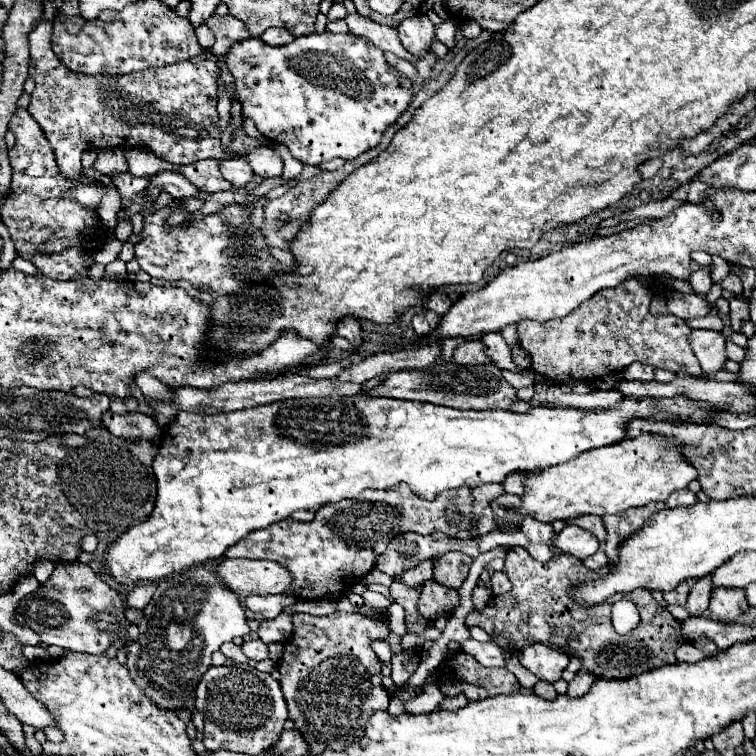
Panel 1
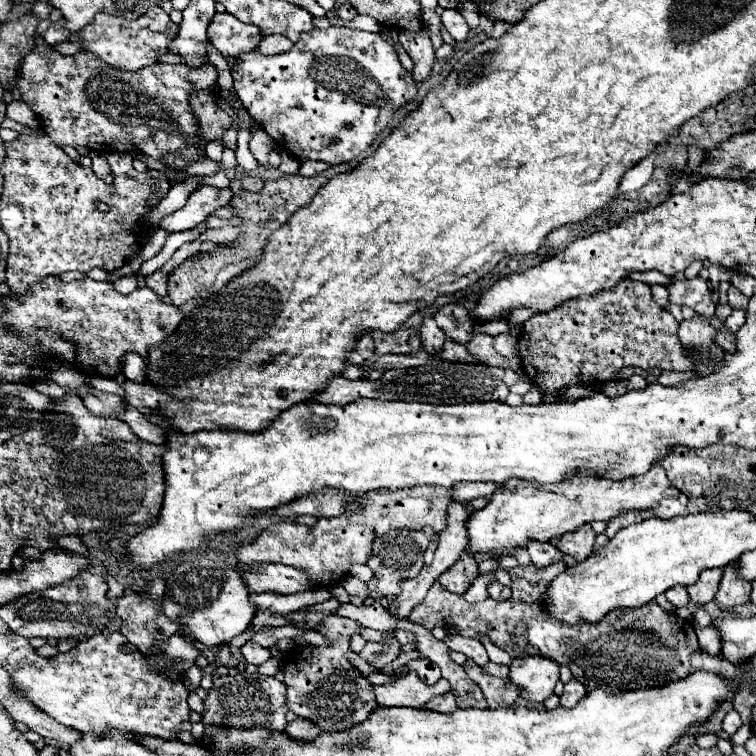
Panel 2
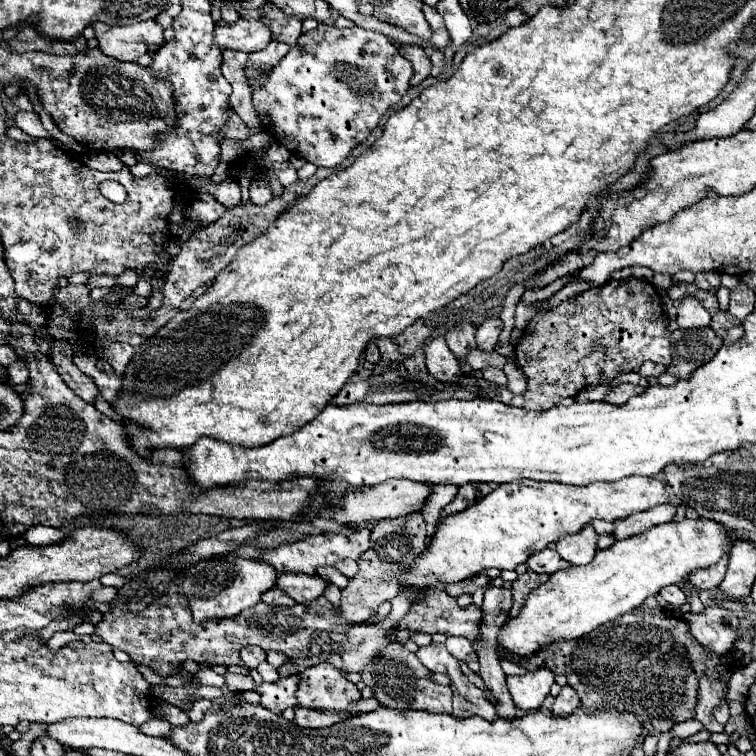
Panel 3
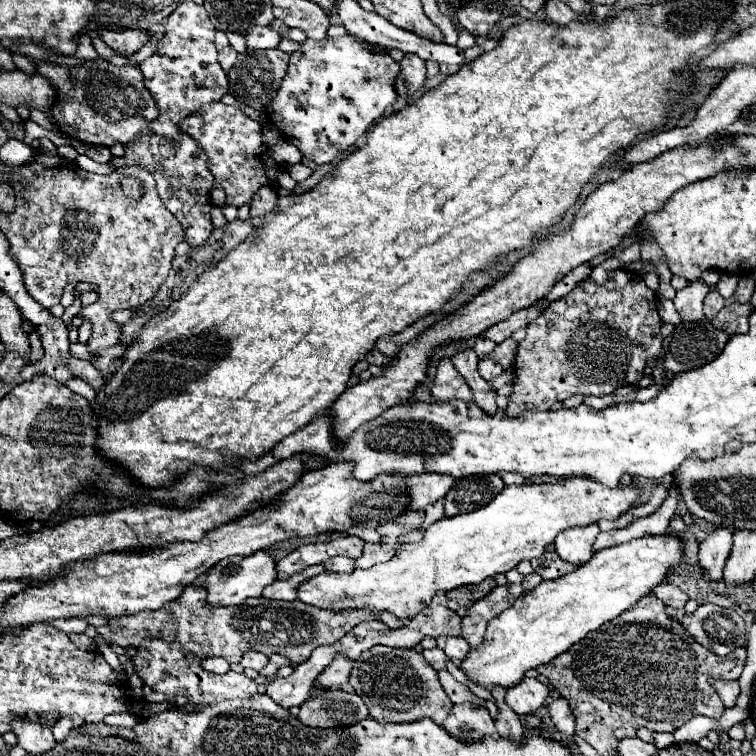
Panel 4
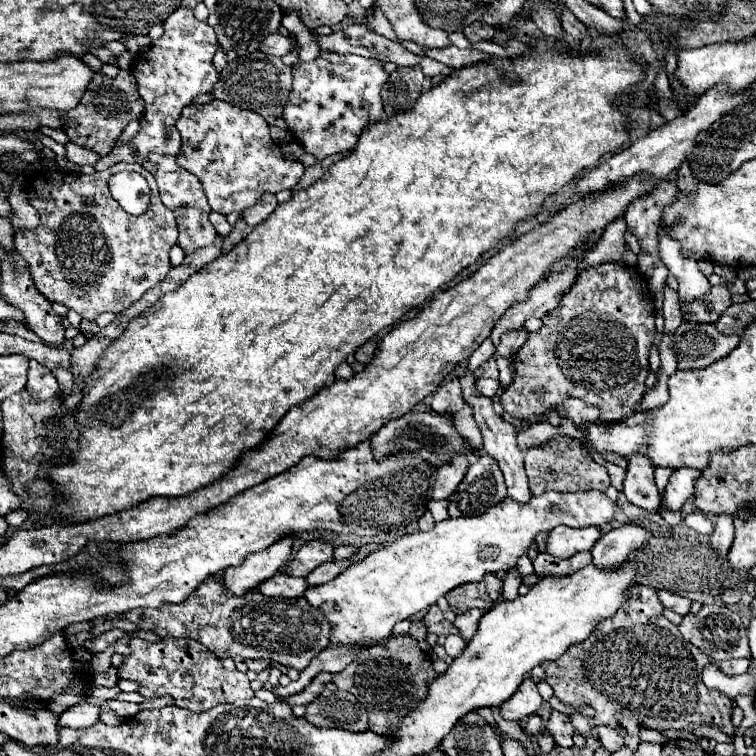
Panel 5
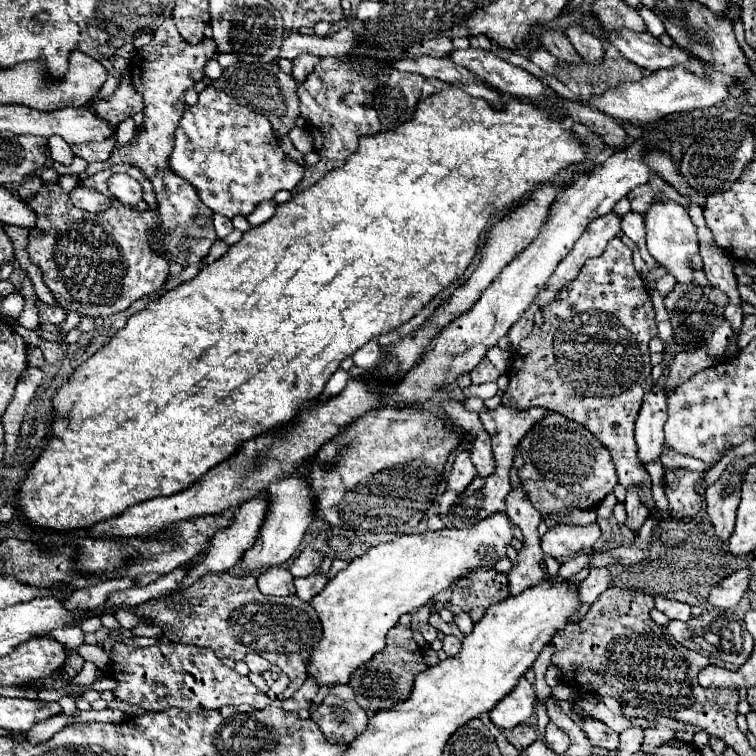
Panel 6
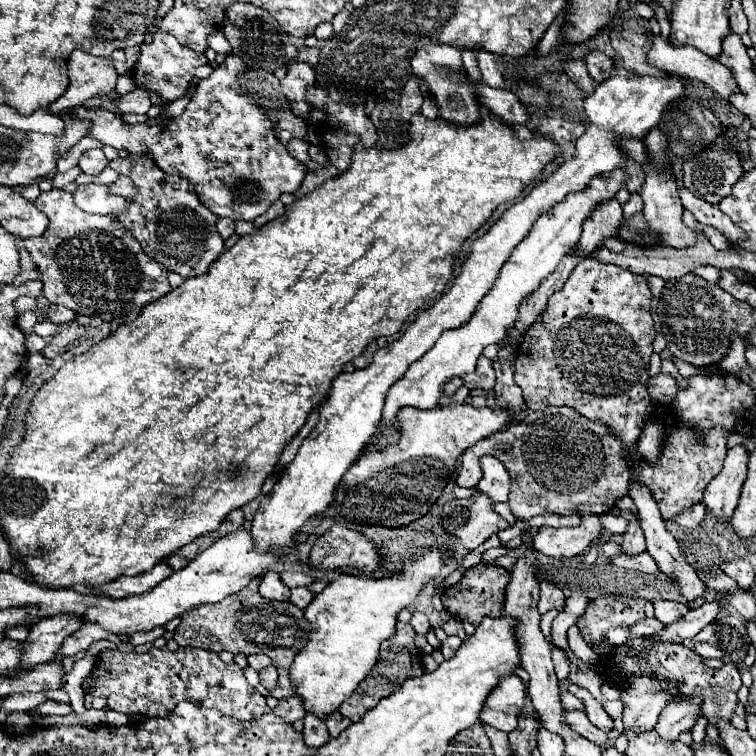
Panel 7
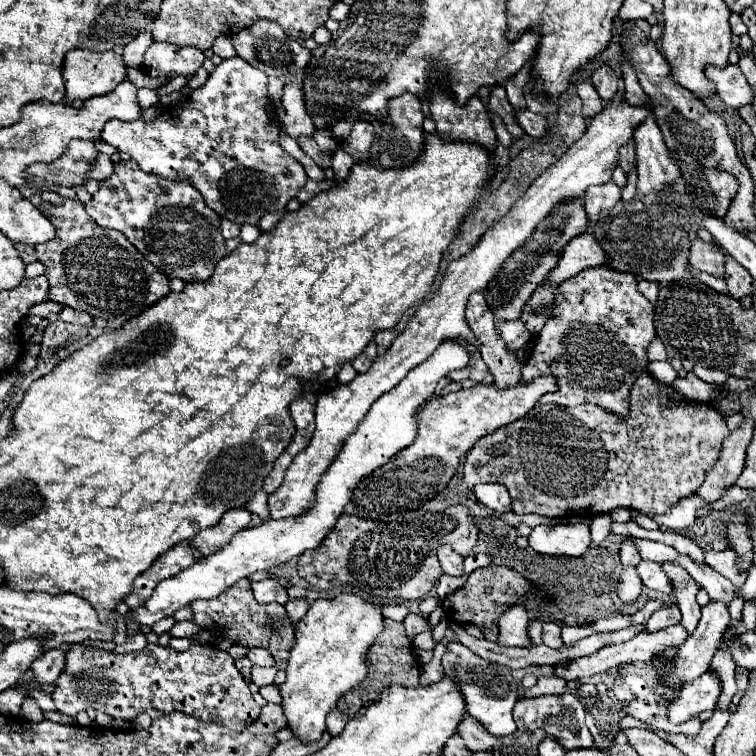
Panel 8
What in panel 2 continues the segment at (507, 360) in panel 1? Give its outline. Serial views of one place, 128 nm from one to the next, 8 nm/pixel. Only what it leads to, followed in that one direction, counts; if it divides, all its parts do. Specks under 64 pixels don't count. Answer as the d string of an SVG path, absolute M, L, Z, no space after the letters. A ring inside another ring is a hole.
M498 334L494 338L494 350L504 356L504 358L514 358L518 356L518 348L516 348L516 338L510 334Z

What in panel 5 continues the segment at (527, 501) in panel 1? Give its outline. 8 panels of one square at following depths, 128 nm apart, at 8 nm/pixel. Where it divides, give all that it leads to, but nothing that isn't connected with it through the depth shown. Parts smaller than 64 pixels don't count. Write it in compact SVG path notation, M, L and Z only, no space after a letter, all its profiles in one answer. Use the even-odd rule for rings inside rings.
M598 490L566 494L546 492L532 498L528 504L504 498L482 516L448 518L428 532L416 530L380 546L364 560L348 566L334 580L308 588L304 596L314 608L322 608L326 620L332 624L330 644L358 652L388 638L396 622L430 608L452 588L466 582L480 582L486 574L512 568L516 560L528 552L538 532L552 530L560 524L570 528L604 526L612 520L616 508L618 506Z

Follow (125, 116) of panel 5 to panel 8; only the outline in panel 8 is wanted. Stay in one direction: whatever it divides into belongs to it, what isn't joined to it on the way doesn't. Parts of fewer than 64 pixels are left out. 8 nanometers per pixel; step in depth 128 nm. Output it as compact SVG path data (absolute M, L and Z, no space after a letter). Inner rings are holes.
M140 88L138 90L138 100L142 108L150 108L150 106L158 106L160 104L160 96L156 90L148 90L148 88ZM100 154L100 156L96 158L94 168L90 170L90 178L94 178L94 180L102 182L102 180L106 180L106 178L108 178L112 172L114 172L114 164L112 164L112 160L110 160L108 156Z

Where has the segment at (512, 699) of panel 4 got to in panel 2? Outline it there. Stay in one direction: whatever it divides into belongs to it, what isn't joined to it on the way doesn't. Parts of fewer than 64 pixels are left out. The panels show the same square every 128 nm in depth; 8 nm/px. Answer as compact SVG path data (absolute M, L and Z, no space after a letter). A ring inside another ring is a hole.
M526 656L518 658L510 666L510 682L520 688L524 700L542 704L554 694L554 686L560 676L560 666L550 658Z

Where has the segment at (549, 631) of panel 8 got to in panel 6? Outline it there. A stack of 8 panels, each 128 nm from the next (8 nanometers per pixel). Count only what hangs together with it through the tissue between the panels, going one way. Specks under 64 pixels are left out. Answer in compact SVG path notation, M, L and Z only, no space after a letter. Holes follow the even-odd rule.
M590 568L590 574L584 582L578 584L580 592L580 620L588 612L588 608L594 604L594 600L610 586L610 572L608 568Z

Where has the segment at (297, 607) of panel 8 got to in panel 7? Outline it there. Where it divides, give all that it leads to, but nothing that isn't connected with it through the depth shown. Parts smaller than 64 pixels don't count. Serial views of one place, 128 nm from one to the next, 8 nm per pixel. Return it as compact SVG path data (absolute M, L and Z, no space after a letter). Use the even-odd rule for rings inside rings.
M302 586L302 588L294 588L294 590L292 590L290 602L292 602L292 604L296 604L298 608L306 610L306 608L308 608L308 604L312 602L312 598L314 598L314 594L312 594L306 586Z

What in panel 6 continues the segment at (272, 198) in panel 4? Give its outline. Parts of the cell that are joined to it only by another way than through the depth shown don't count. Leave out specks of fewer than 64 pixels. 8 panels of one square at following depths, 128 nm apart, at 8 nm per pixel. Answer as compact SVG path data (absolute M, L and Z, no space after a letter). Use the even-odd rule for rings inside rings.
M274 200L262 202L262 204L256 206L256 210L250 216L246 216L246 220L250 222L250 226L260 226L260 224L264 224L266 220L270 220L274 216L274 208L276 208Z

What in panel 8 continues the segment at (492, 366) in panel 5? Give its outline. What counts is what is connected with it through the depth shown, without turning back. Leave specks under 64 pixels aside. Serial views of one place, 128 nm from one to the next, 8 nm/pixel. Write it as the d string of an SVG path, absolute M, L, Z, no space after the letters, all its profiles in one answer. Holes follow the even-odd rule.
M468 344L468 354L470 354L470 364L468 364L468 378L470 380L476 380L476 382L484 382L484 384L492 384L494 382L494 376L490 372L490 368L484 364L480 352Z

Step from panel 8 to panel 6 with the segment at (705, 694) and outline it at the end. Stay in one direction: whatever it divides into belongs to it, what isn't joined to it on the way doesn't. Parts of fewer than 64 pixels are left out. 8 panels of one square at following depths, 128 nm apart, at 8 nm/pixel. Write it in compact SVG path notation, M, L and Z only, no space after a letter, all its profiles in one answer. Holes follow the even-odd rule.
M654 724L654 726L646 728L644 730L644 742L642 742L644 752L652 752L654 748L658 748L664 742L672 740L674 734L676 734L674 728L668 728L668 726L662 726L662 724Z

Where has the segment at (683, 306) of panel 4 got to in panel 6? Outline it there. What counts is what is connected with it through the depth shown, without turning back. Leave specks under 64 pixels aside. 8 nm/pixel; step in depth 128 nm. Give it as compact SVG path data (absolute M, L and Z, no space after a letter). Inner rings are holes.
M658 196L658 200L654 200L652 206L648 208L648 214L644 214L644 224L646 224L648 252L680 284L692 284L694 272L690 268L690 258L698 254L698 236L696 236L696 226L692 224L686 208L674 200L664 200L662 196Z

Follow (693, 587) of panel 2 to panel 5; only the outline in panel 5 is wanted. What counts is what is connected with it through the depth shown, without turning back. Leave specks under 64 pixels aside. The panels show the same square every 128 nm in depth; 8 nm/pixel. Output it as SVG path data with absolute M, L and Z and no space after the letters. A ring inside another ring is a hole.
M716 516L714 532L712 532L712 548L720 554L728 554L732 540L734 540L732 516Z

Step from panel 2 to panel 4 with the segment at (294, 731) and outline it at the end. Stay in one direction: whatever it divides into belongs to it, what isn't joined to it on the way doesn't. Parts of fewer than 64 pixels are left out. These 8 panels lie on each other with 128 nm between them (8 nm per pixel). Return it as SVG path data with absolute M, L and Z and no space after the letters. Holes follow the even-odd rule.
M326 690L300 706L300 722L312 728L342 728L368 718L368 708L354 692Z

